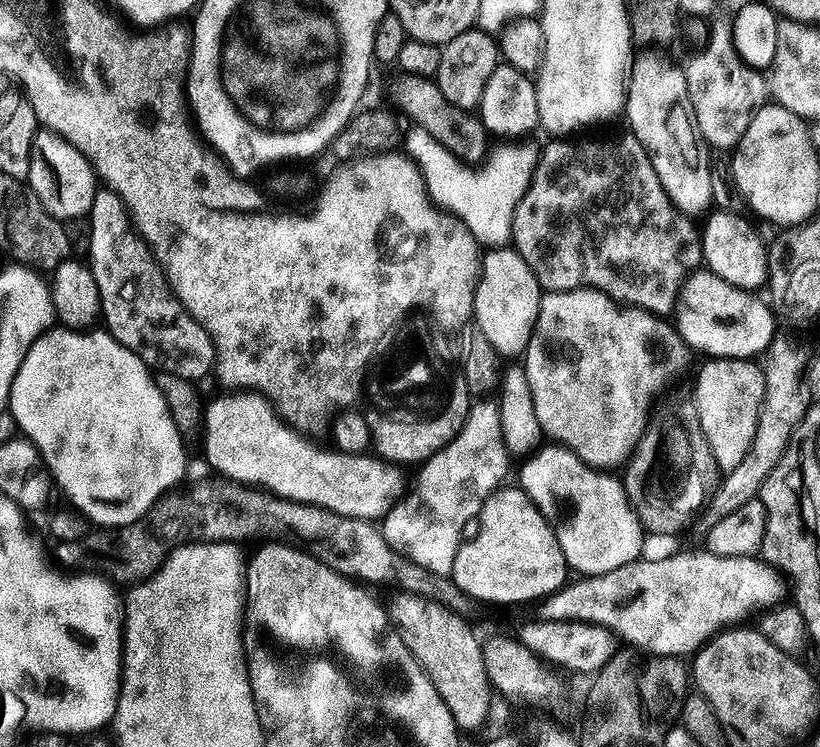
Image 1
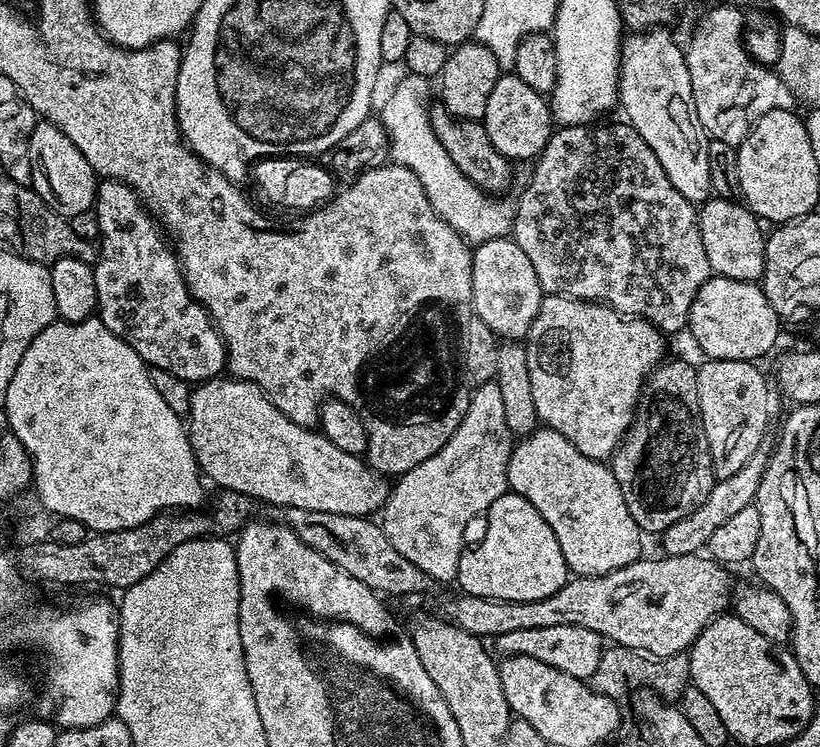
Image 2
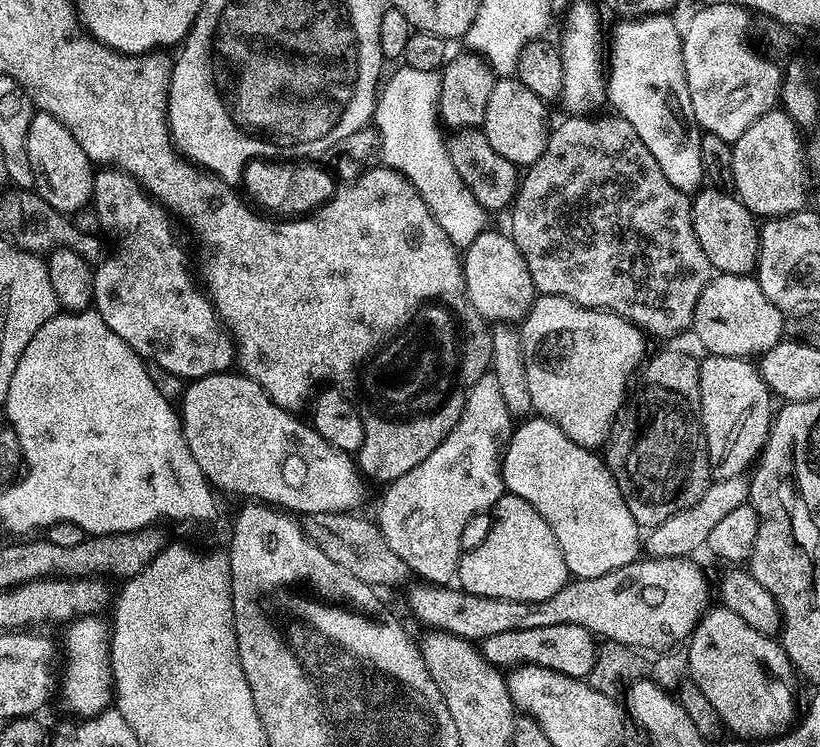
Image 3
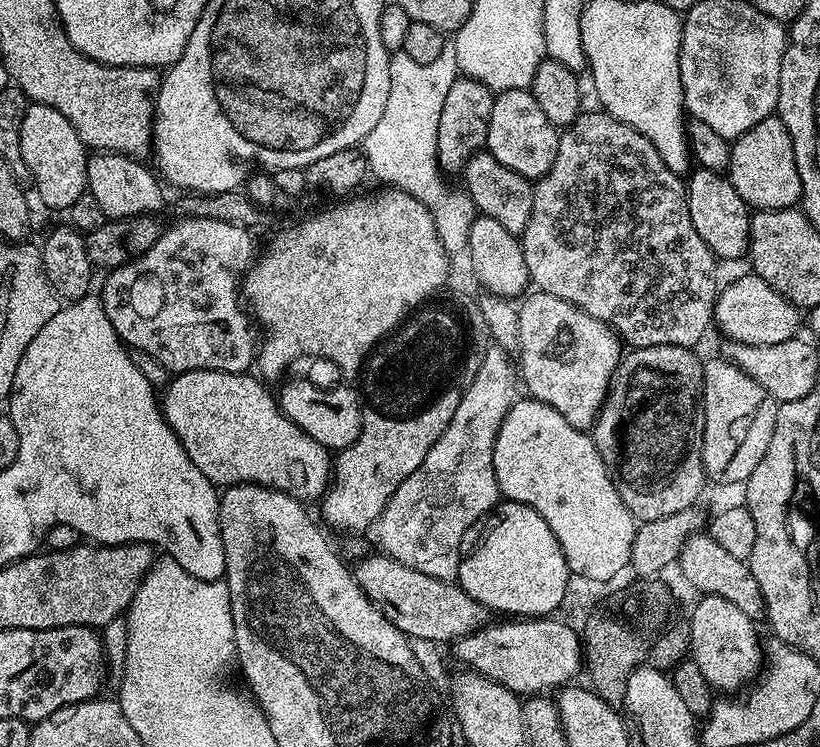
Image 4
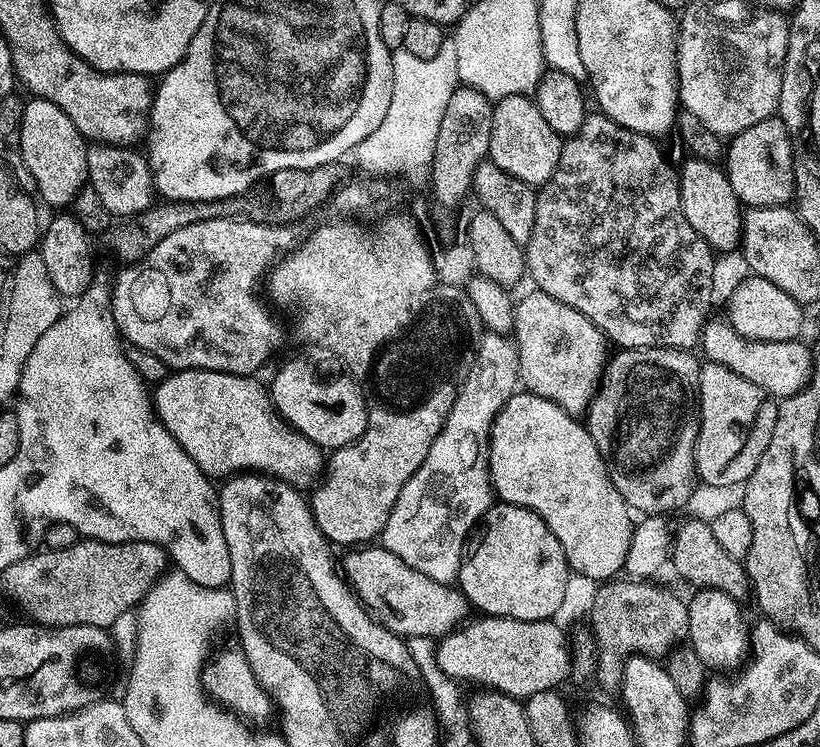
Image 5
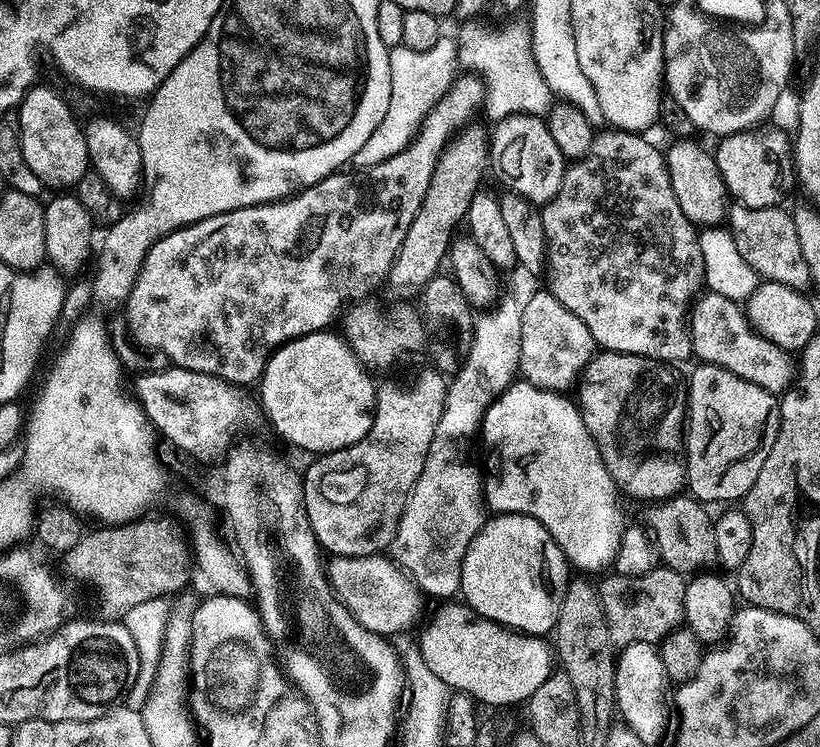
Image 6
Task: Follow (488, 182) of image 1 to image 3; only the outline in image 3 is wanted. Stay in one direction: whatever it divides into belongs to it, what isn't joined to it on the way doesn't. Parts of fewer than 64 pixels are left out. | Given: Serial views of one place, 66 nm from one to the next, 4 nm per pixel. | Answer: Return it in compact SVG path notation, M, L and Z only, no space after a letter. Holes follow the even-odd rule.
M400 66L392 77L383 81L376 101L375 127L379 135L379 159L395 172L401 172L418 190L418 194L426 202L430 214L442 226L442 230L455 244L457 249L468 247L478 234L485 231L486 213L484 207L470 194L464 180L458 178L458 170L454 170L454 162L450 162L445 133L442 131L441 121L438 119L438 76L437 73L426 70L414 70L407 66Z

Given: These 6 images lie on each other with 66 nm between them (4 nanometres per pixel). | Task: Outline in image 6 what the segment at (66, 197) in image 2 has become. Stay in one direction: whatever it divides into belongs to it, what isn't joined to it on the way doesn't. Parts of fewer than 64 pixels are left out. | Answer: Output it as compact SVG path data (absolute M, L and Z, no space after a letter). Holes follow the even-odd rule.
M40 87L29 88L18 105L22 158L26 158L26 166L38 174L45 189L72 190L90 170L84 129L54 89Z

